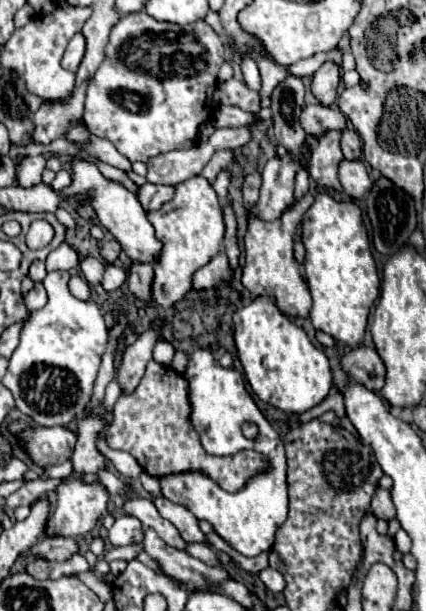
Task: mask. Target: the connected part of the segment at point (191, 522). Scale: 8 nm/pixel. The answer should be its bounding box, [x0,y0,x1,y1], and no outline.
[155,497,209,545]

